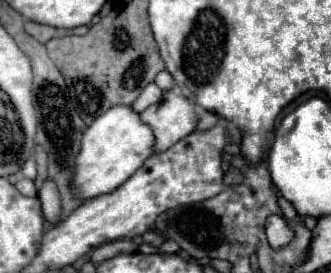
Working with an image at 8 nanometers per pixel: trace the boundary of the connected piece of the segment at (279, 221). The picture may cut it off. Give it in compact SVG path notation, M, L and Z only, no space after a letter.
M269 215L265 221L265 235L271 249L287 247L293 241L293 229L283 215Z

